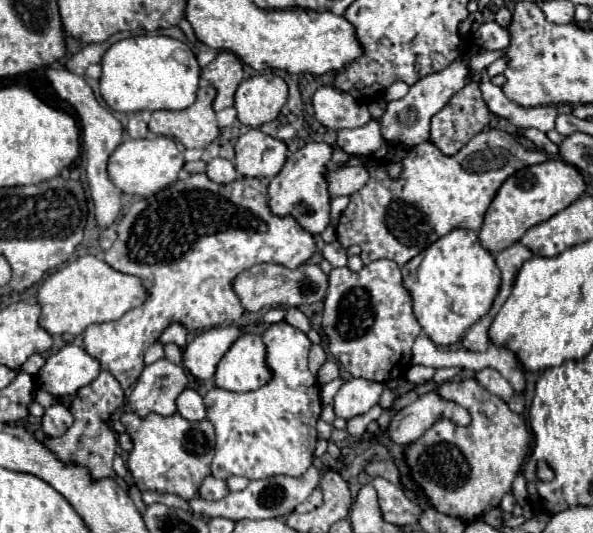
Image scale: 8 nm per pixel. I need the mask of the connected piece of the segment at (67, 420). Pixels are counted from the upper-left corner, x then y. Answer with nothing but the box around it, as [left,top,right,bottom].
[43,405,73,437]

